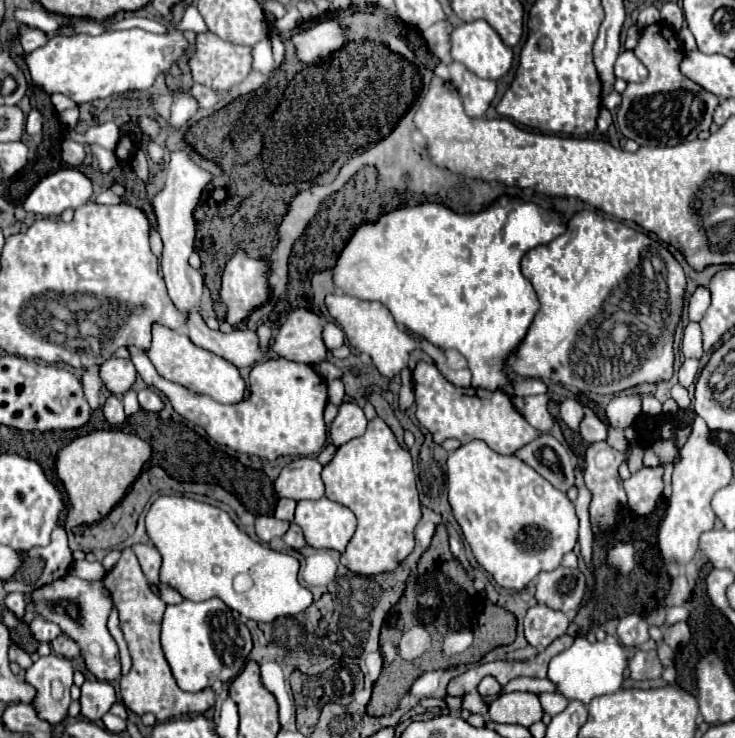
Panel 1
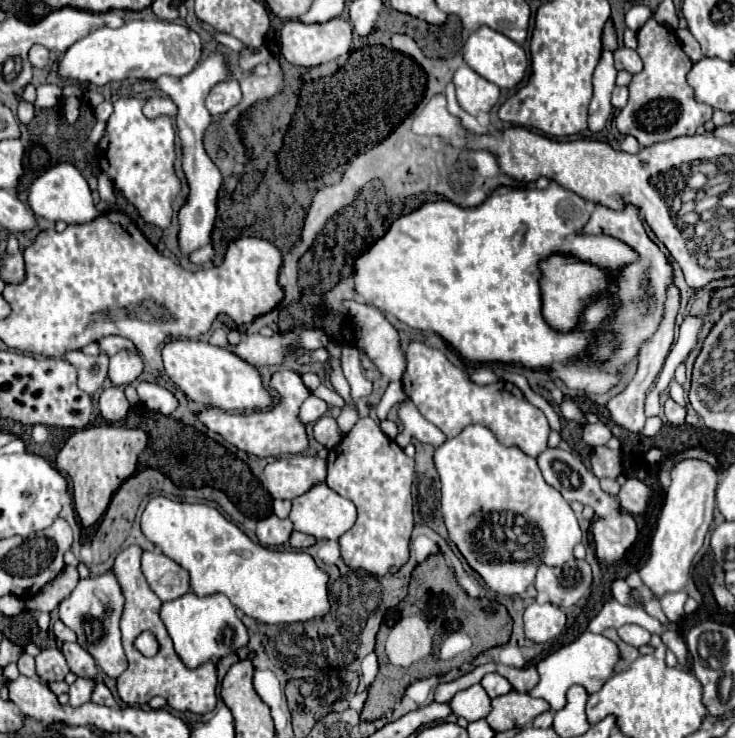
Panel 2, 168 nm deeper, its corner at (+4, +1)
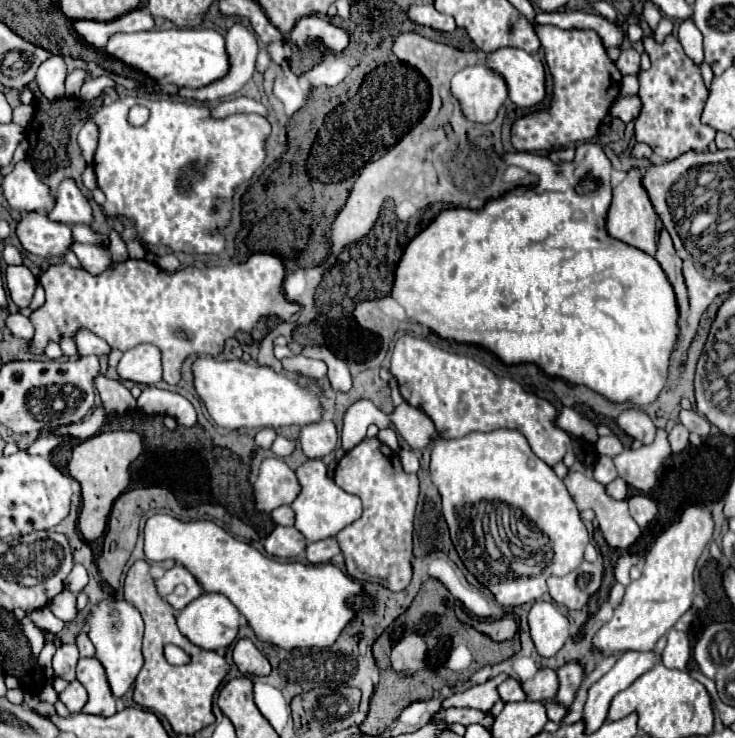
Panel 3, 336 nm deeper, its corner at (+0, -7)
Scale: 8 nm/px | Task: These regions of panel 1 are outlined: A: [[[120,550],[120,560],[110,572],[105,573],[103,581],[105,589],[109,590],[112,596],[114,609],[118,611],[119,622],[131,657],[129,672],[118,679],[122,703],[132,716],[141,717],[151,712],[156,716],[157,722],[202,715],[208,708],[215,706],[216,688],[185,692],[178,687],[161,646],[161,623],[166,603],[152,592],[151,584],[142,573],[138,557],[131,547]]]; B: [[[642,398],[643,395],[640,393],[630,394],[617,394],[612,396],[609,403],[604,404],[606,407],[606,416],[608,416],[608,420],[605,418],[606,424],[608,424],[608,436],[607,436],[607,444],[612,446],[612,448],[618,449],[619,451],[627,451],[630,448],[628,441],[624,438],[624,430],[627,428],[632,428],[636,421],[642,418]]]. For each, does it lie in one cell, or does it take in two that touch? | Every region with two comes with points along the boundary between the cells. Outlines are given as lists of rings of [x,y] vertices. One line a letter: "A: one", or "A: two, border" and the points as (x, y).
A: one
B: one

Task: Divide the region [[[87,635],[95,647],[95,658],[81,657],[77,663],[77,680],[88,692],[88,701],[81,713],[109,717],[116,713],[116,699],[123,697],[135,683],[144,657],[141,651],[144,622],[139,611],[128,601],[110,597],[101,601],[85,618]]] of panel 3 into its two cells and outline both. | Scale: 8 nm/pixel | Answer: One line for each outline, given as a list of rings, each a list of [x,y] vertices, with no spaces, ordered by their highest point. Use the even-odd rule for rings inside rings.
[[[112,596],[109,600],[101,601],[93,606],[85,620],[88,627],[88,638],[95,647],[95,659],[98,659],[98,662],[102,663],[104,667],[112,696],[120,699],[134,687],[136,676],[144,663],[141,646],[145,625],[142,617],[128,601]]]
[[[81,657],[77,663],[77,680],[88,692],[88,701],[81,713],[109,717],[116,713],[116,699],[106,677],[102,663],[98,659]]]

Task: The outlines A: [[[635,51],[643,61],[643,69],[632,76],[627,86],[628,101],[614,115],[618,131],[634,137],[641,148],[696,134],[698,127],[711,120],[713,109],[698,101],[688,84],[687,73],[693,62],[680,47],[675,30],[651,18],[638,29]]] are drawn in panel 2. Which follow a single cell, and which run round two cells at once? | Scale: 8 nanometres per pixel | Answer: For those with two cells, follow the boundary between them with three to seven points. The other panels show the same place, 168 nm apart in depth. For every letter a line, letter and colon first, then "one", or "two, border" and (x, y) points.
A: one

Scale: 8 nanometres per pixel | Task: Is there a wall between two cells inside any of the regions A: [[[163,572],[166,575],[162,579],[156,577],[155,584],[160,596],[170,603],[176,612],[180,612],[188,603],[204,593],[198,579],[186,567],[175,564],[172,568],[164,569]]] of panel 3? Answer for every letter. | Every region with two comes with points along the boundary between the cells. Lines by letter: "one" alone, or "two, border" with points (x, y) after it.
A: one

